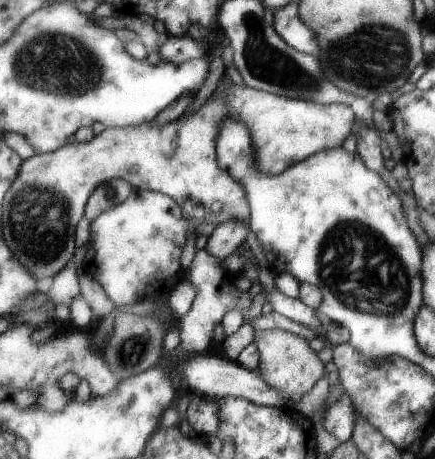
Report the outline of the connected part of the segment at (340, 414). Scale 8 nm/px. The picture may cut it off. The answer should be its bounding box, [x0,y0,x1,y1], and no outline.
[325,392,357,443]

